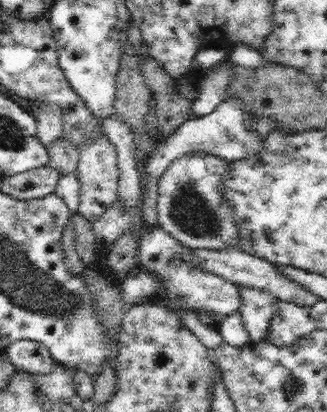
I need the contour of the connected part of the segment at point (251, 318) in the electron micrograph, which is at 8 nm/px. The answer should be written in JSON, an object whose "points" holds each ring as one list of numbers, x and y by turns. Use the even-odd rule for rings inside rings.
{"points":[[239,286,241,291,240,315,249,334,250,343,267,340,269,324,276,312,278,300,268,291]]}

